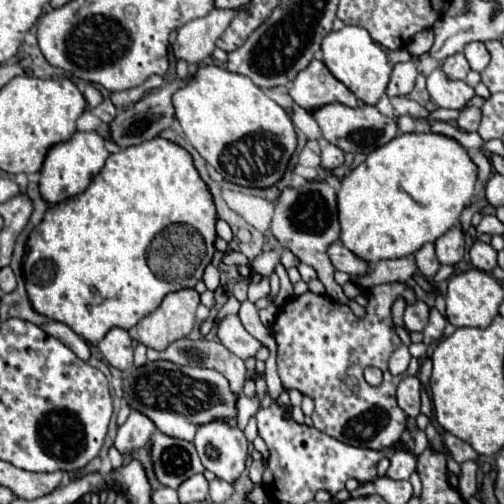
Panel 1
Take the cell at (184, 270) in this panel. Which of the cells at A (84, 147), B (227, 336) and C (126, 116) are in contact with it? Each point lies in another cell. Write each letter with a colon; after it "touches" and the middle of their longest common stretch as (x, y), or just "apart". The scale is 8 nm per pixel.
A: touches (86, 188)
B: apart
C: touches (139, 143)

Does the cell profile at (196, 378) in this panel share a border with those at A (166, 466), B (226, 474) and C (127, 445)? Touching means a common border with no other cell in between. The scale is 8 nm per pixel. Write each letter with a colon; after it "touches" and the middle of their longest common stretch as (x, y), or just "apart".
A: touches (173, 437)
B: touches (211, 421)
C: touches (146, 416)

